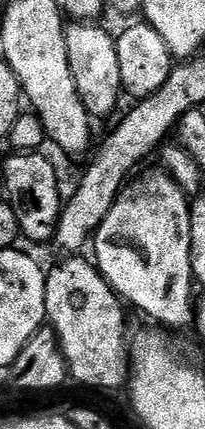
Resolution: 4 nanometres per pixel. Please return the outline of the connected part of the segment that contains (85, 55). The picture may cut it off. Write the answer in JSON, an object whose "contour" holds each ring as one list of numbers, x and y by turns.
{"contour":[[72,21,66,27,66,57,70,57,70,73,74,73,74,85,78,85,78,97,86,105,89,116,112,115,122,100,118,70,118,49,113,32,99,27,96,21]]}

